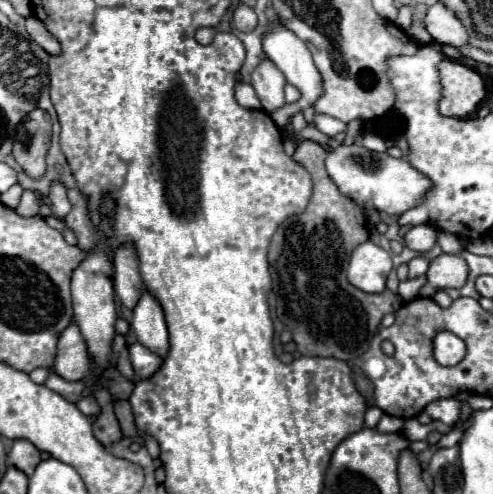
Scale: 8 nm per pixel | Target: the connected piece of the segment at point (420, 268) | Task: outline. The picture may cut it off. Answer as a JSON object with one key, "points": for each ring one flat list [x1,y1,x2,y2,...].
{"points":[[416,256,414,260,408,262,408,268,410,268,410,278,416,278,416,276,424,276,426,270,428,270,428,264,430,260,426,256]]}

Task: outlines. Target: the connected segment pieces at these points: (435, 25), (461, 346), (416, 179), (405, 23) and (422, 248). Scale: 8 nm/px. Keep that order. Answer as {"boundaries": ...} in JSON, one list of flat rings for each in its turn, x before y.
{"boundaries":[[[436,2,434,6,428,8,428,12,422,18,422,24,430,32,430,36,440,44,452,44,452,46,466,44,464,26,442,2]],[[440,332,434,340,434,358,442,366,456,366,466,356,466,344,452,332]],[[358,144,338,146,328,150,324,164,328,176,344,196,348,196,360,206,372,206,390,216,394,214,400,216,408,208,416,206,430,188,430,180,424,178,420,172,416,172,408,160,392,158,388,154,378,154]],[[402,6,398,8,398,18,394,22,398,28,402,30,408,30,412,24,414,24,414,8,412,6]],[[420,224,420,226,412,226,406,234,404,234,404,244,410,250,416,250,420,254,426,254,436,242,436,230,430,228,428,224]]]}

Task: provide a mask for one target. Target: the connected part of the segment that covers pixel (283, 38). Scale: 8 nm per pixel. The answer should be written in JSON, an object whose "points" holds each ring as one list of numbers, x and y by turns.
{"points":[[278,16,276,20,270,20,270,22,268,22,266,32,262,34,262,46,264,46,266,56,282,70,282,74,286,76,286,80,302,92,302,98,300,98,298,102,287,104,271,113,271,117,275,124,278,127,283,128,286,125,288,118,303,109,314,105,316,98,322,94,322,78,320,78,320,72,316,70,316,66,314,66,314,62,312,62,312,54,310,54,306,42,302,42,292,30,286,28,286,24,280,20,280,16]]}

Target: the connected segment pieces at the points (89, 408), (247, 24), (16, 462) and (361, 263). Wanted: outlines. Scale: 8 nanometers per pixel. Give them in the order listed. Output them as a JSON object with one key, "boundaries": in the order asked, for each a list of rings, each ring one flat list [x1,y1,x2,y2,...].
{"boundaries":[[[86,396,86,398,78,400,78,402,76,402,76,406,78,406,78,410,80,410,84,416,100,414,100,408,98,408,98,404,94,402,94,398,92,398,92,396]],[[238,6,238,8,234,8,234,14,232,14,232,26,236,28,236,30,240,30,240,32,250,32,250,30,254,30,256,28,256,14,254,14,254,10,250,8,250,6]],[[14,440,14,446,8,454,8,464,22,470,26,476,32,476,40,464,40,452,26,440]],[[368,240,360,244,350,256,348,282,364,292,376,294,386,288,386,276,390,274,390,270,390,254]]]}

